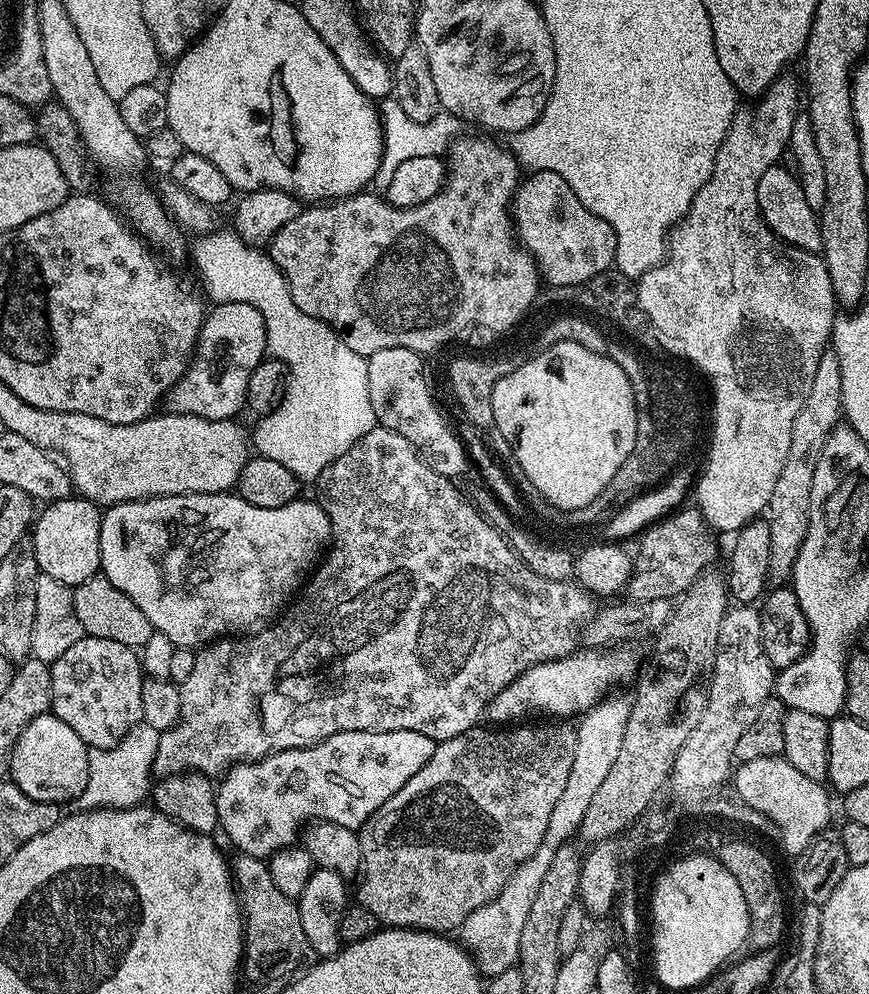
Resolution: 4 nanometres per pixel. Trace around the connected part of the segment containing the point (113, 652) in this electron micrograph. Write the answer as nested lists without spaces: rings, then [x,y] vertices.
[[[81,635],[78,642],[74,642],[74,646],[70,646],[70,650],[66,650],[66,654],[62,654],[62,658],[58,658],[50,665],[52,670],[52,707],[51,715],[62,718],[62,722],[66,722],[66,726],[70,726],[70,730],[74,730],[74,734],[78,734],[78,738],[82,738],[82,742],[87,744],[89,749],[109,748],[118,742],[122,742],[122,738],[126,738],[126,734],[132,728],[142,721],[142,685],[146,679],[145,673],[142,671],[140,657],[137,649],[122,646],[122,642],[110,642],[110,638],[94,638],[93,636]]]

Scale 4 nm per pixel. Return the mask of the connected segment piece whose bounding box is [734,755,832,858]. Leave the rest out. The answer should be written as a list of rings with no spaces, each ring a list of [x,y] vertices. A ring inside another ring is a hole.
[[[783,755],[770,758],[754,758],[754,762],[740,764],[735,769],[736,776],[735,795],[746,802],[746,806],[754,806],[754,810],[762,810],[774,826],[780,831],[779,843],[792,858],[800,856],[810,842],[820,832],[829,827],[828,819],[832,816],[832,804],[828,801],[830,792],[821,781],[814,778],[806,778],[795,766],[784,759]],[[825,788],[825,789],[824,789]]]

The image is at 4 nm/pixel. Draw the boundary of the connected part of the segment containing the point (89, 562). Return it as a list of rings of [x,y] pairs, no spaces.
[[[69,498],[53,500],[41,507],[30,529],[30,547],[37,569],[58,582],[75,586],[100,572],[101,509],[91,500]]]

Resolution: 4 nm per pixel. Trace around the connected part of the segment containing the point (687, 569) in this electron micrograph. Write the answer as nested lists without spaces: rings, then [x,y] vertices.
[[[695,506],[681,507],[671,514],[659,519],[639,537],[640,553],[637,551],[632,565],[632,576],[628,580],[627,595],[632,600],[649,600],[650,598],[666,598],[672,600],[683,596],[686,589],[704,575],[708,564],[716,556],[716,544],[712,541],[713,533],[706,530],[704,517]]]

